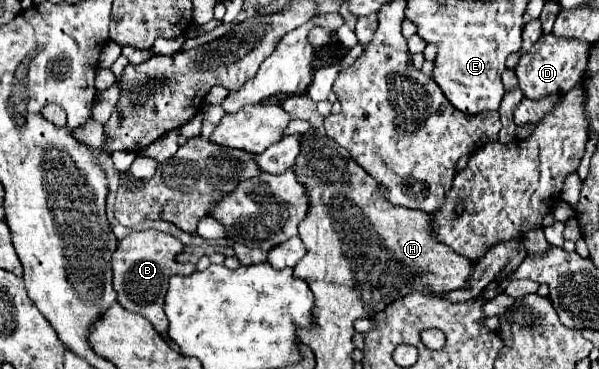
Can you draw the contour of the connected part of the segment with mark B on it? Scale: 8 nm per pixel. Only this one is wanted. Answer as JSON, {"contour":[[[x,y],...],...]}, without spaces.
{"contour":[[[158,230],[132,232],[124,240],[118,242],[116,252],[112,254],[112,270],[114,270],[114,290],[118,294],[118,302],[128,310],[142,314],[152,322],[156,332],[166,334],[168,318],[164,314],[164,296],[168,290],[168,278],[174,274],[192,274],[196,268],[190,262],[178,262],[178,254],[184,250],[184,244]]]}

